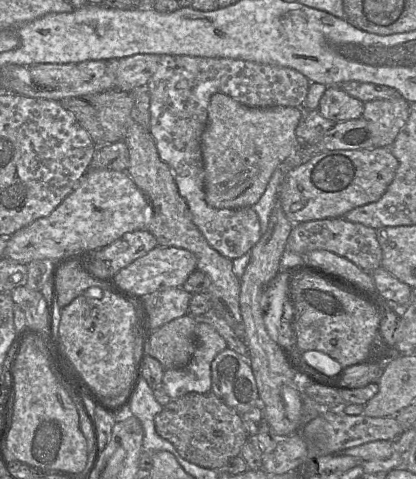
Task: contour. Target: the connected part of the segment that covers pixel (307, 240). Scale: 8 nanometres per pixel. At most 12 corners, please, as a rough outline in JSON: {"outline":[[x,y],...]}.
{"outline":[[344,218],[293,224],[287,249],[327,250],[369,273],[381,267],[374,228]]}

